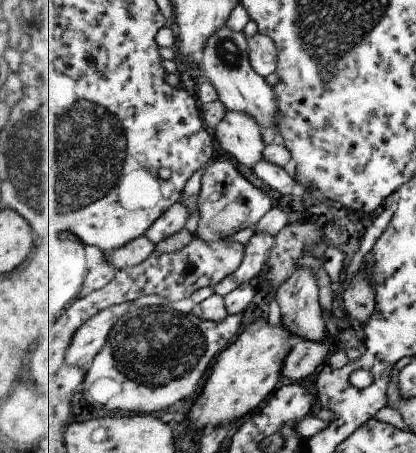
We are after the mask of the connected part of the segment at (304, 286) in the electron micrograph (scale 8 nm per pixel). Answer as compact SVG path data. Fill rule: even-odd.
M300 268L294 280L288 280L278 290L286 328L309 341L320 342L326 336L326 321L322 318L320 284L312 268Z

